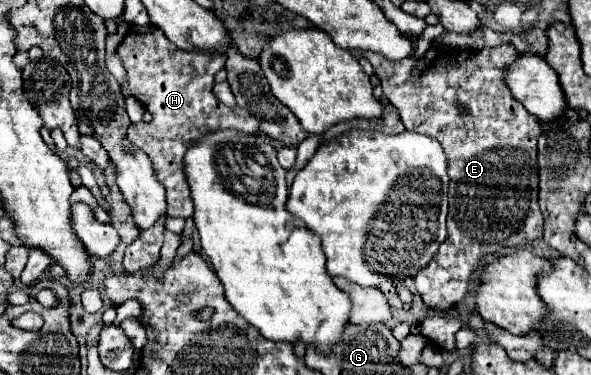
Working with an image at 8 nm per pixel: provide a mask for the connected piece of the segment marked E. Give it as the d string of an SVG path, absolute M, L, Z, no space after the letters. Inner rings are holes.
M432 44L428 48L428 52L416 60L414 56L408 56L400 62L392 62L392 60L386 60L384 56L380 54L374 54L374 52L360 52L360 56L364 56L372 66L374 66L374 74L380 78L380 86L384 90L384 96L390 100L390 104L396 106L406 130L410 132L416 132L416 134L424 134L424 136L432 136L434 140L438 140L448 156L448 176L450 176L450 188L448 188L448 198L450 198L450 210L448 210L448 236L446 240L440 244L440 250L438 254L432 258L432 262L422 268L416 276L414 276L414 284L416 284L416 290L420 292L422 300L432 308L432 310L440 310L440 312L446 312L450 310L454 304L458 304L460 300L464 300L464 296L468 294L470 290L470 278L472 274L480 268L480 262L490 256L490 254L508 254L510 250L514 250L516 246L520 244L528 244L528 242L534 242L538 238L542 238L542 232L544 232L544 216L538 208L538 148L536 148L536 142L540 138L540 132L542 132L542 126L538 122L536 116L532 116L512 94L508 94L508 84L504 82L504 74L508 74L508 66L520 56L518 50L512 46L512 44L500 44L500 46L494 46L494 48L482 48L482 50L452 50L452 48L444 48L444 46L436 46ZM456 104L462 104L468 108L468 116L460 116L458 114L458 108Z

